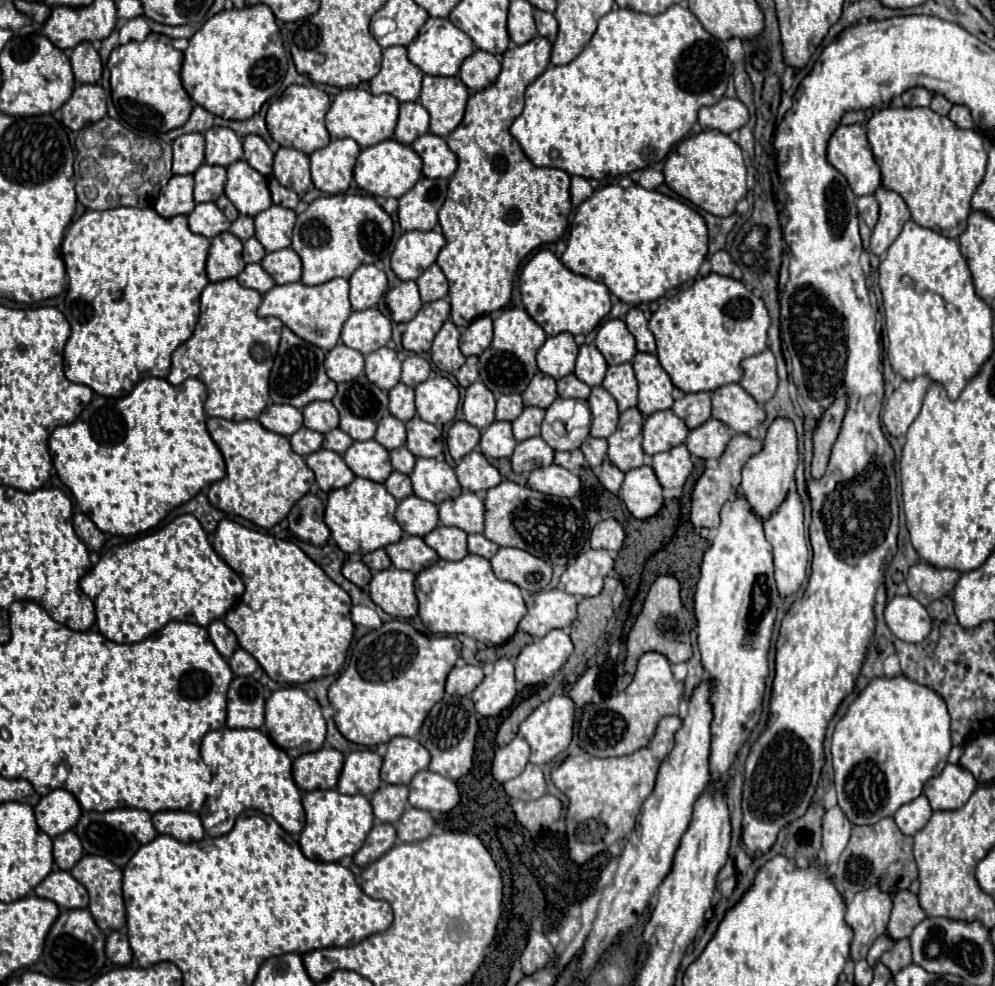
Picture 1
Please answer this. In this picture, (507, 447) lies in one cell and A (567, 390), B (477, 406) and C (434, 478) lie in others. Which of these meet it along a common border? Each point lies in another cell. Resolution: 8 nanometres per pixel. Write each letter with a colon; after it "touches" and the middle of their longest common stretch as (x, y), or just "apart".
A: apart
B: touches (488, 425)
C: apart

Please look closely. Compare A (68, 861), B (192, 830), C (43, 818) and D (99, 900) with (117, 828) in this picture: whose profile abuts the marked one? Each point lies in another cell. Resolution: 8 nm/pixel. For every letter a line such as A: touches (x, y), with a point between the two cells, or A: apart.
A: touches (79, 839)
B: touches (153, 825)
C: touches (77, 820)
D: touches (105, 857)

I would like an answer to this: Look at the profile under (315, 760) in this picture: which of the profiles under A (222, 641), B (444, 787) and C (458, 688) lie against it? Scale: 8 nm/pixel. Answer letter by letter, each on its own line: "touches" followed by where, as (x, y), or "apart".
A: apart
B: apart
C: apart

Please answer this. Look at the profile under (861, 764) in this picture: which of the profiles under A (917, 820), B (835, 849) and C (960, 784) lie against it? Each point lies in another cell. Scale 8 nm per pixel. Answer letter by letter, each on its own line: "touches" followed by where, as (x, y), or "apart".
A: touches (907, 803)
B: touches (844, 813)
C: touches (933, 777)

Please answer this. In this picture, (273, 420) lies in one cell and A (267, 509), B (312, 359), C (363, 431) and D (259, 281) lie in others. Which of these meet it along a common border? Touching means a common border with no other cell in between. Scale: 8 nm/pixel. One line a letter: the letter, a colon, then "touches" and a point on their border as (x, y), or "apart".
A: touches (270, 429)
B: touches (285, 403)
C: apart
D: apart

